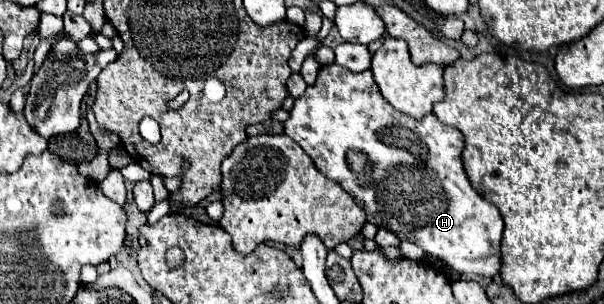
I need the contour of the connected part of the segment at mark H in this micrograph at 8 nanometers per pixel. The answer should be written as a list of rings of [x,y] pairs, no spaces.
[[[337,64],[321,66],[315,84],[307,86],[305,94],[297,98],[289,110],[283,130],[305,150],[321,174],[325,174],[329,180],[335,180],[349,196],[355,198],[359,206],[363,206],[369,222],[389,224],[391,232],[415,242],[429,256],[441,258],[461,274],[471,272],[491,278],[499,274],[503,218],[497,206],[485,202],[485,198],[481,198],[469,186],[469,178],[461,166],[463,134],[457,128],[441,124],[435,114],[415,120],[395,110],[381,96],[371,70],[355,74]]]

